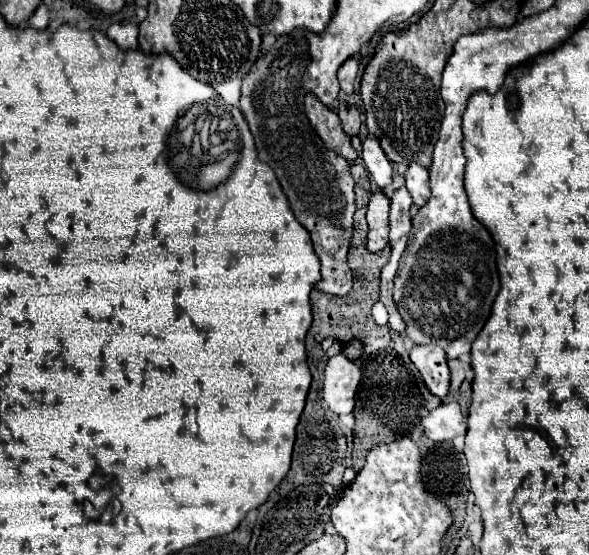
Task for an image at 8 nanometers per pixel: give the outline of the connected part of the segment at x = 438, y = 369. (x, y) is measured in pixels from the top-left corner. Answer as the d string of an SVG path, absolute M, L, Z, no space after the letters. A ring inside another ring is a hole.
M428 344L428 346L414 346L410 350L410 360L420 370L426 386L438 398L444 398L450 388L450 370L446 364L446 354L442 348Z

